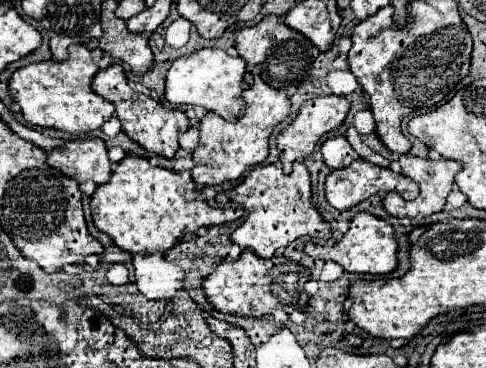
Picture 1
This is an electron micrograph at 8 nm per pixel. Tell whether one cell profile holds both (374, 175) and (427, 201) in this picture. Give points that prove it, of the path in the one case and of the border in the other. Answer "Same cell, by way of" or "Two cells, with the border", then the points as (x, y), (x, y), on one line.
Two cells, with the border (384, 195), (396, 193), (402, 196), (404, 200), (413, 200), (419, 196), (420, 187), (412, 178), (404, 176), (402, 173)

